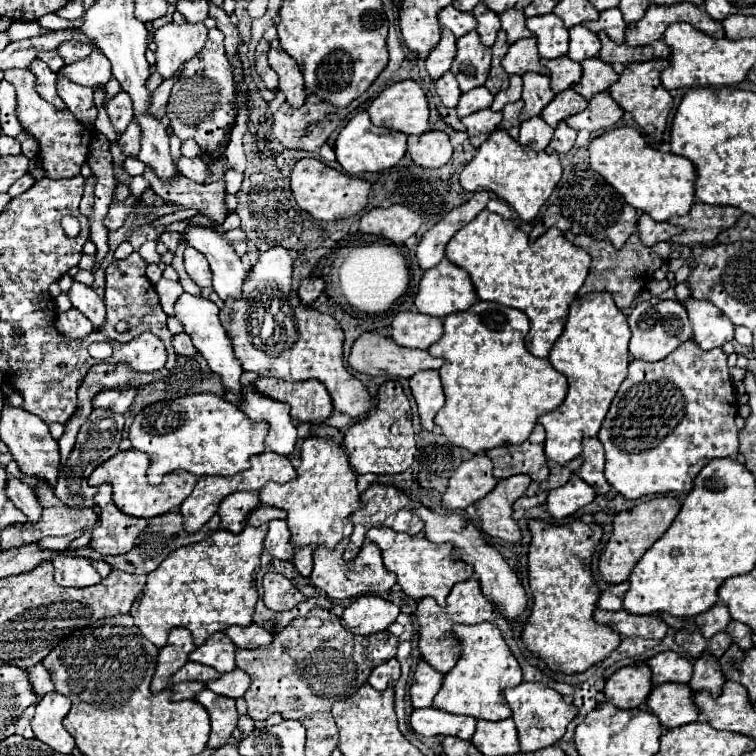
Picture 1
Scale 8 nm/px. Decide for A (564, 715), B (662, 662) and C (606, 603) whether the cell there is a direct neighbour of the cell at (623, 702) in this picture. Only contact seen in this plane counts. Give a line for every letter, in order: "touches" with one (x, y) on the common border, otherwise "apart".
A: apart
B: touches (650, 672)
C: apart

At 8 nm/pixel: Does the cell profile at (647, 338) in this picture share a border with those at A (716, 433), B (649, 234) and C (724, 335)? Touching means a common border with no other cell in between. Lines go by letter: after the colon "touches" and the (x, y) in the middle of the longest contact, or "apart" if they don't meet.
A: touches (663, 357)
B: apart
C: touches (688, 320)

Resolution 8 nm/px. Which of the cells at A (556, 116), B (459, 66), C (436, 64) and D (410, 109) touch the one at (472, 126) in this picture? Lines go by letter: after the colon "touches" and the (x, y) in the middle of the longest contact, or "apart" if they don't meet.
A: apart
B: apart
C: apart
D: apart

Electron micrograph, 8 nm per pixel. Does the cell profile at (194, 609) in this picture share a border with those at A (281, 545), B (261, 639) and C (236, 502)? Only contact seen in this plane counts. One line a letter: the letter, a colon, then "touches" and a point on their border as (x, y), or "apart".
A: touches (264, 537)
B: touches (238, 625)
C: touches (232, 532)

